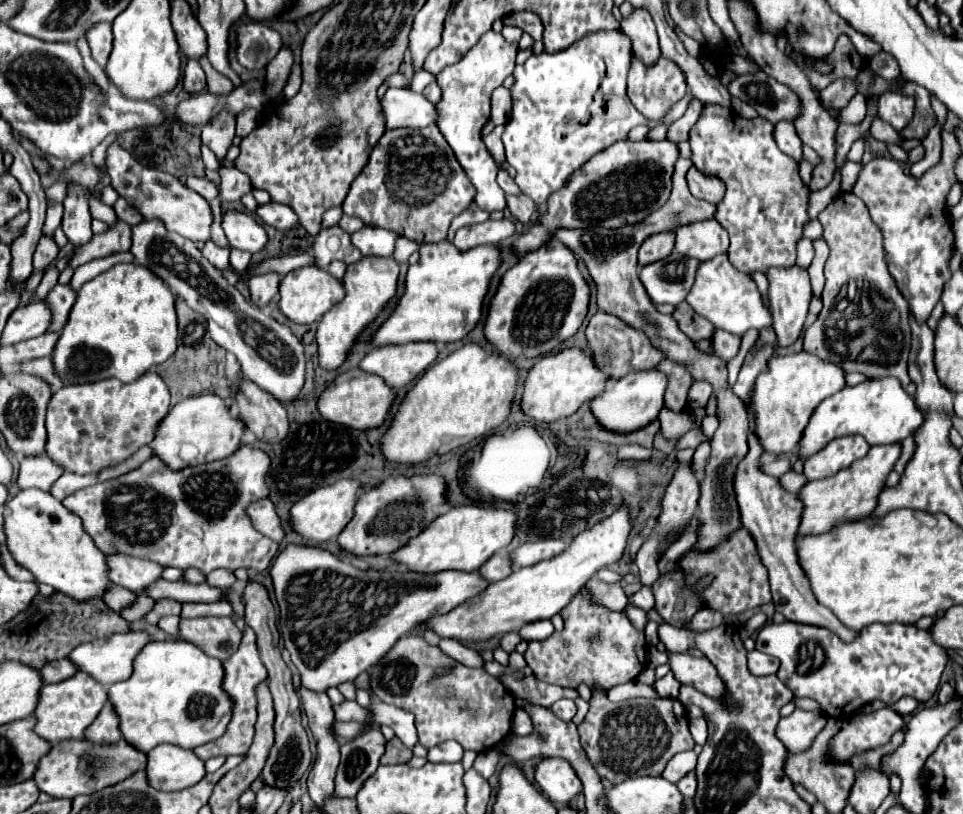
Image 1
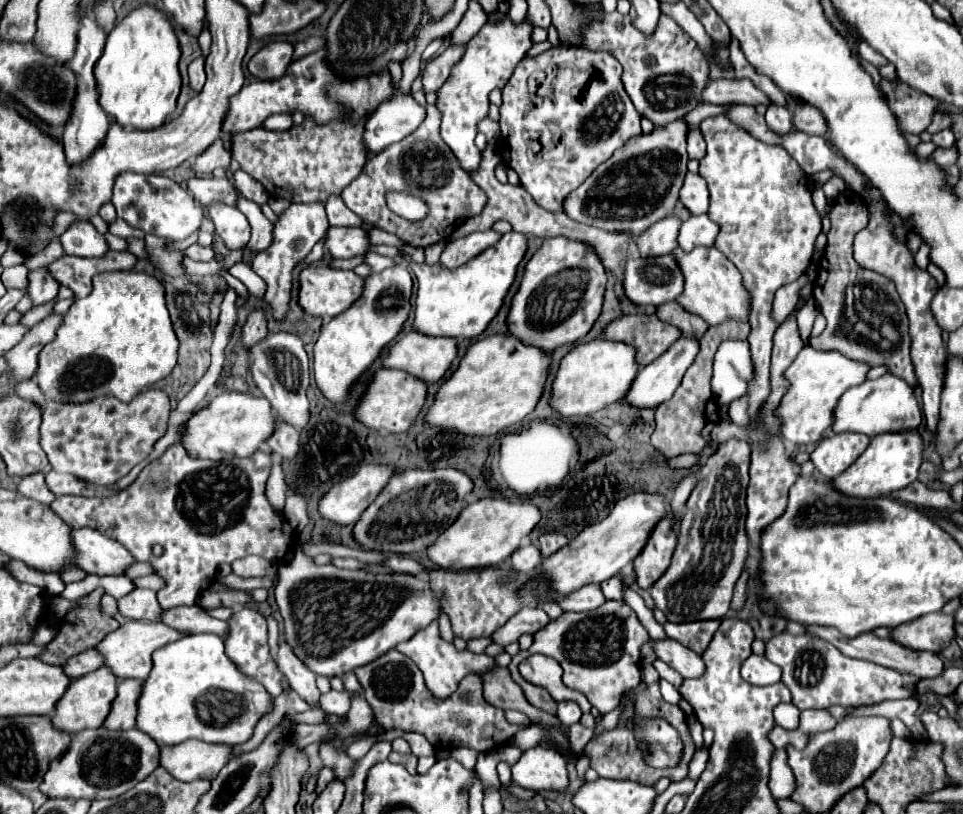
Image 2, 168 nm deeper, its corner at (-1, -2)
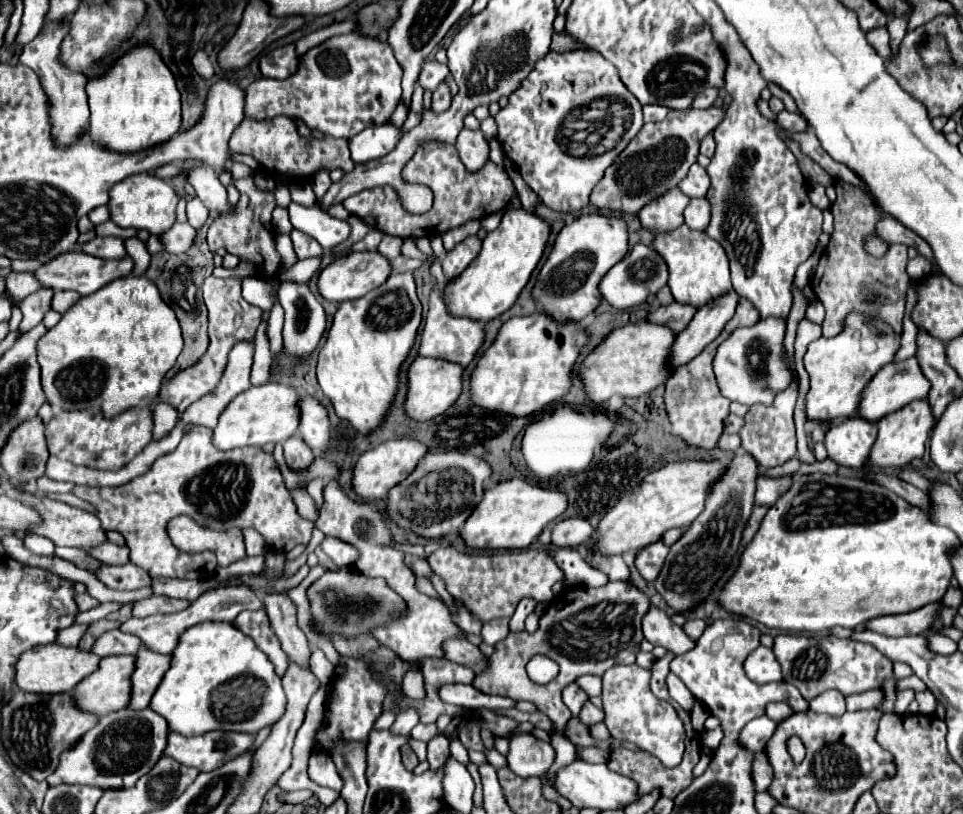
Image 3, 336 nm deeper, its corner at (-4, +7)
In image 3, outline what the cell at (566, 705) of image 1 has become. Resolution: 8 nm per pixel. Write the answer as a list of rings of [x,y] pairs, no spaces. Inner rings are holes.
[[[570,683],[570,685],[564,687],[564,691],[562,691],[562,699],[564,699],[566,707],[572,711],[572,715],[576,717],[576,715],[580,713],[582,705],[588,701],[588,695],[586,695],[576,683]]]

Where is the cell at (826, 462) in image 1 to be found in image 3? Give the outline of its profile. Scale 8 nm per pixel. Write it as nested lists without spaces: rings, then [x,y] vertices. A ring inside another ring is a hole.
[[[864,417],[842,419],[826,433],[828,457],[844,467],[864,467],[876,441],[876,425]]]

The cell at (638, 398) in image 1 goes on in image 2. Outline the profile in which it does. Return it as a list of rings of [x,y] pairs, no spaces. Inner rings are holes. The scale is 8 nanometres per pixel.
[[[679,338],[663,356],[659,356],[657,360],[653,360],[651,364],[647,364],[639,370],[639,374],[635,376],[635,380],[633,380],[627,396],[623,398],[623,402],[633,406],[633,408],[643,410],[643,408],[657,408],[661,402],[669,400],[675,394],[677,386],[681,384],[685,370],[693,364],[697,352],[699,352],[699,342],[695,338]]]

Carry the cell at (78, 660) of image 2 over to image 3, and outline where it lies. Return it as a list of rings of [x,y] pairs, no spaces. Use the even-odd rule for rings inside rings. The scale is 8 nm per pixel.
[[[112,629],[106,631],[96,645],[92,647],[92,651],[100,657],[108,657],[108,655],[136,655],[136,651],[140,649],[140,639],[136,639],[136,635],[128,635],[122,633],[120,629]]]

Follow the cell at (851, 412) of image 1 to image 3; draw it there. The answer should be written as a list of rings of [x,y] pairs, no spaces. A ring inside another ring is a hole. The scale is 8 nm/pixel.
[[[910,357],[906,361],[898,361],[898,363],[890,363],[886,367],[882,367],[876,373],[876,377],[872,379],[872,383],[868,383],[868,387],[864,389],[864,395],[862,395],[862,401],[860,401],[860,415],[864,419],[868,417],[868,421],[874,423],[874,421],[882,419],[884,415],[888,415],[892,411],[898,411],[900,407],[908,405],[910,401],[926,399],[928,391],[930,391],[928,379],[924,377],[916,357]]]

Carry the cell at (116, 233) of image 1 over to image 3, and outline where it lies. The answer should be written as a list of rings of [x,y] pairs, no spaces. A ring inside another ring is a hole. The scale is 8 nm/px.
[[[72,251],[72,253],[64,253],[64,255],[52,259],[50,263],[44,263],[36,271],[36,277],[42,281],[44,287],[50,287],[52,291],[76,291],[80,295],[90,295],[90,293],[106,287],[108,283],[122,279],[130,273],[132,273],[130,257],[118,259],[118,261],[106,261],[106,259],[96,259],[96,257],[84,255],[82,251]]]

